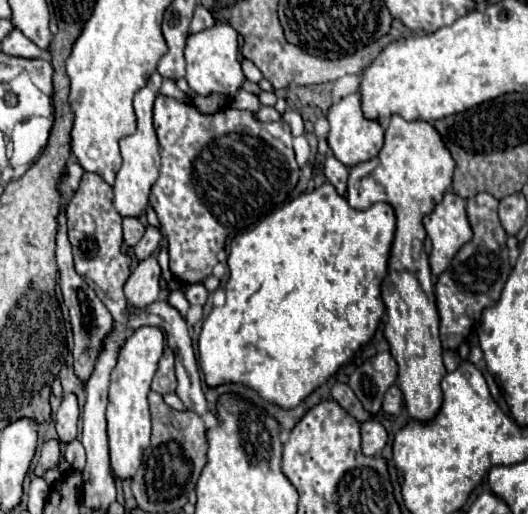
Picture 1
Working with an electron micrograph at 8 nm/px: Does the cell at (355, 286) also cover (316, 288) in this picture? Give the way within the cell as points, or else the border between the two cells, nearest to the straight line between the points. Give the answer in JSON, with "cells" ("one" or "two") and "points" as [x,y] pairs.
{"cells":"one","points":[[344,292]]}

